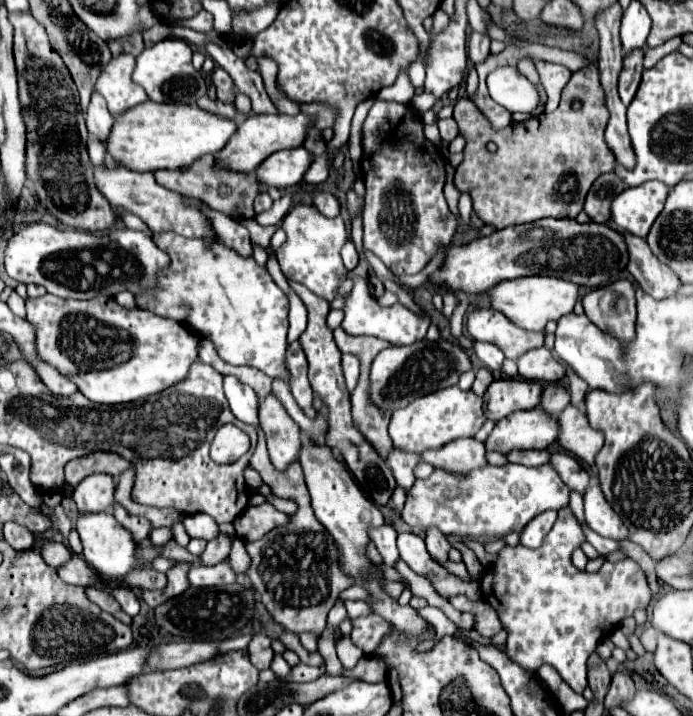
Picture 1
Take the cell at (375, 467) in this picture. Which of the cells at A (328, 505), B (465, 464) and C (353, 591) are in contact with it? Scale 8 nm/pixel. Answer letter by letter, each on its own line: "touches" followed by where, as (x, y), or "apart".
A: touches (357, 485)
B: apart
C: apart

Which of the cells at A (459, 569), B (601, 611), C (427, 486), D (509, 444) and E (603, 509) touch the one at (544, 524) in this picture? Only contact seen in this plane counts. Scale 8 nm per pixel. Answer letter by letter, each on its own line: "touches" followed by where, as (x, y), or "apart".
A: apart
B: touches (544, 536)
C: touches (537, 515)
D: apart
E: apart

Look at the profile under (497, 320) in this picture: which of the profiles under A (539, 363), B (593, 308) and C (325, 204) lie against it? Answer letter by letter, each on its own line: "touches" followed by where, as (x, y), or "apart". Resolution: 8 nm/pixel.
A: touches (529, 350)
B: apart
C: apart

